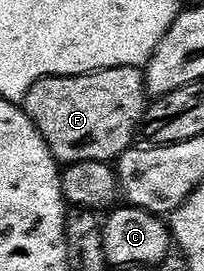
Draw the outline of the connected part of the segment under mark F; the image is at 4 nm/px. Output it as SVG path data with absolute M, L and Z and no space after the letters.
M113 67L93 71L91 75L54 75L32 85L26 94L24 110L44 137L48 149L59 164L69 165L80 161L110 163L129 151L138 135L138 127L148 106L146 76L141 67Z

